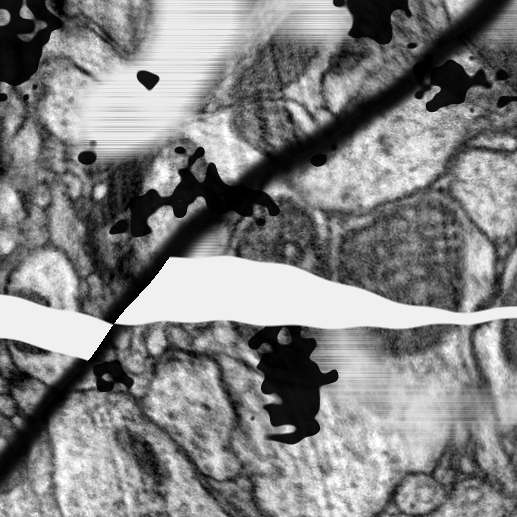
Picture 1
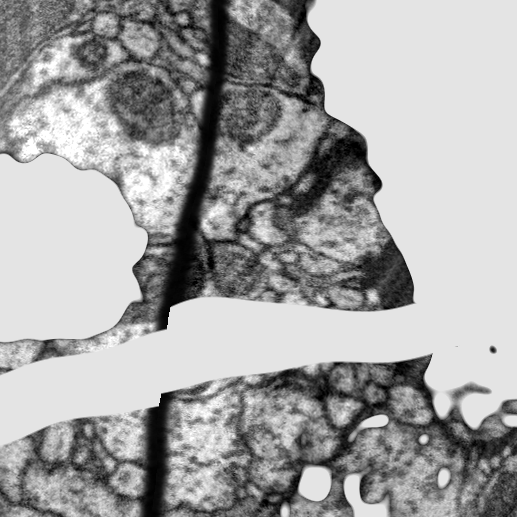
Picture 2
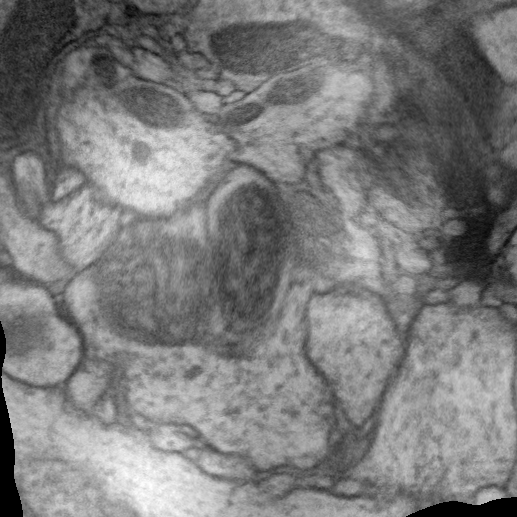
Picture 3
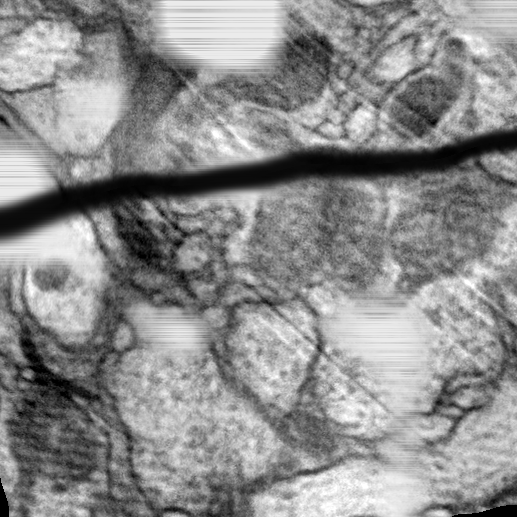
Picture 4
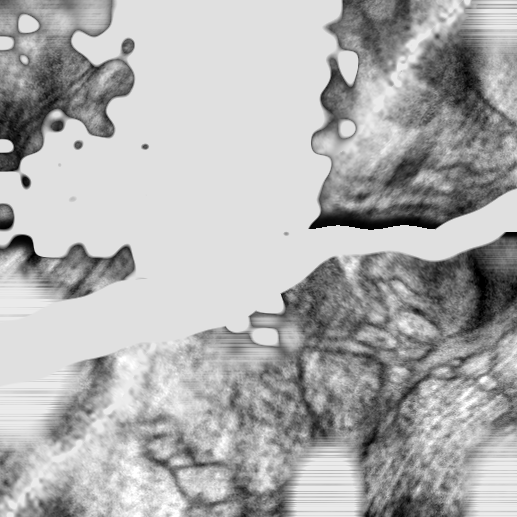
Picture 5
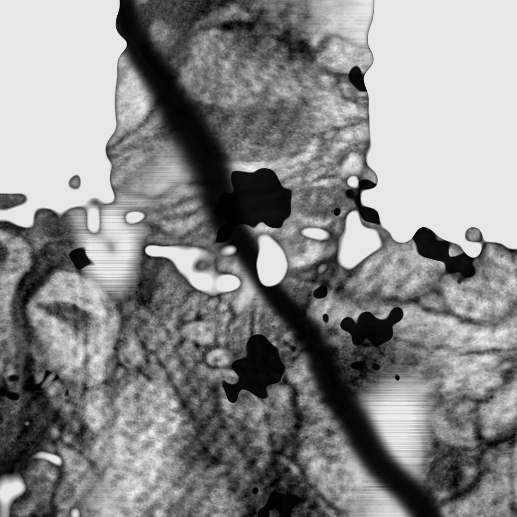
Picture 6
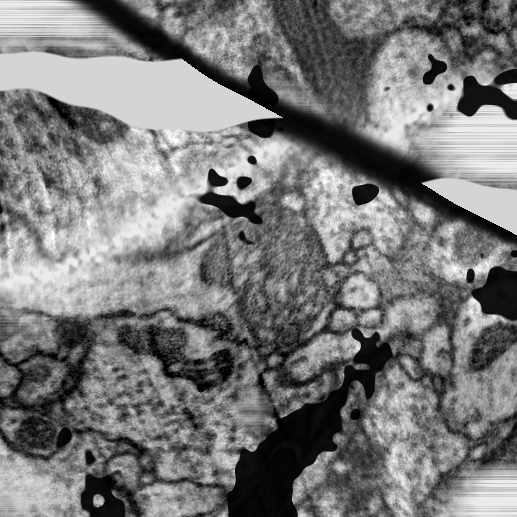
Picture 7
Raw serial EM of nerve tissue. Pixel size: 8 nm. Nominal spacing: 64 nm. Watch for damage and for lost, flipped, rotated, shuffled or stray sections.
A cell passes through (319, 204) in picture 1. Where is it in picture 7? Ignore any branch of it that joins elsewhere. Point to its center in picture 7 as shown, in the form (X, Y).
(81, 164)

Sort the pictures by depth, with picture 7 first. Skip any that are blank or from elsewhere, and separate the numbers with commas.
7, 6, 5, 4, 3, 2, 1

